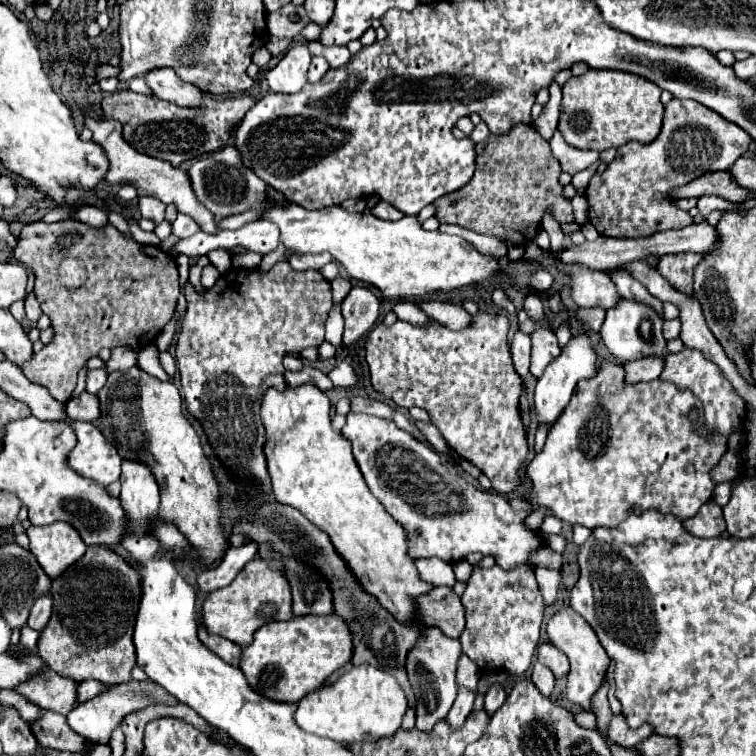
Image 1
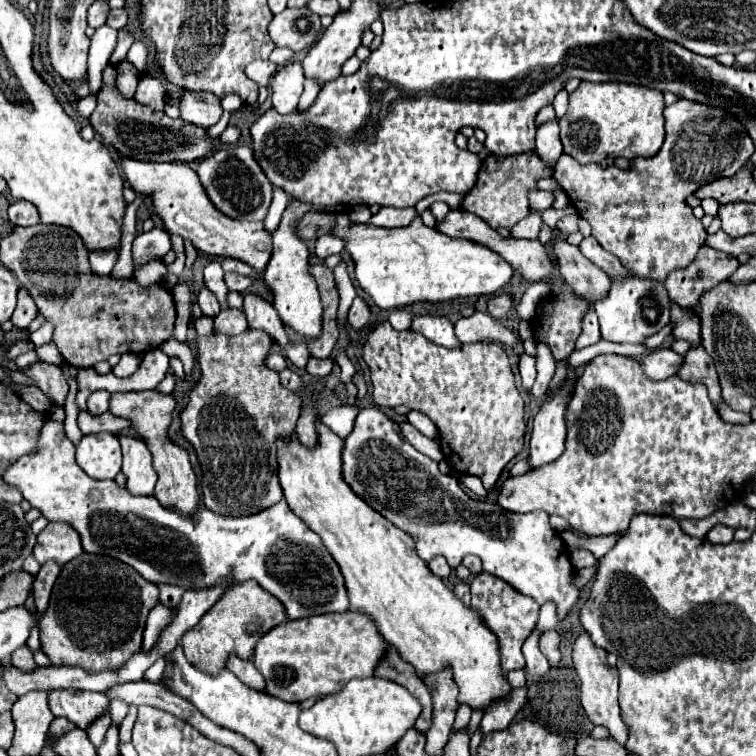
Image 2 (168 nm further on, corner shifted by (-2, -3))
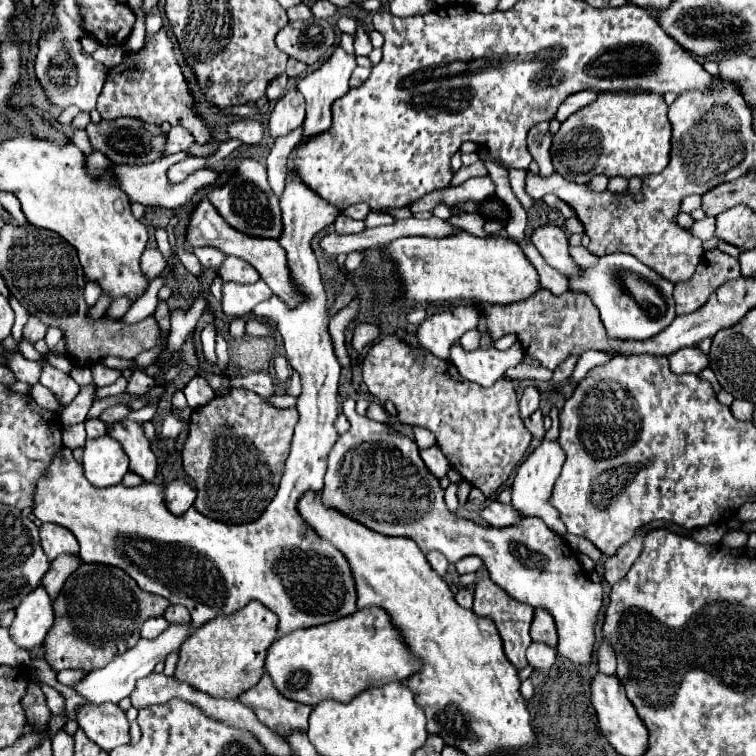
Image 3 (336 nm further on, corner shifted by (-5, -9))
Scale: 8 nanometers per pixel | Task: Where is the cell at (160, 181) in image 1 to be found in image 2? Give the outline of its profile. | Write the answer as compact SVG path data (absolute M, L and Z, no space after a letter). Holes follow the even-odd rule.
M122 158L122 170L136 192L152 198L170 234L190 240L198 252L218 258L236 258L250 264L254 270L266 268L272 254L272 234L264 228L264 222L240 222L220 214L206 196L198 174L188 164L156 164Z

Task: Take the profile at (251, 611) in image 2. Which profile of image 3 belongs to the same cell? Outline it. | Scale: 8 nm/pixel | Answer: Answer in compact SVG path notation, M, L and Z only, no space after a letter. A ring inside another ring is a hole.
M255 600L231 616L217 616L197 628L179 650L175 678L215 698L237 698L263 676L267 648L279 636L279 618Z

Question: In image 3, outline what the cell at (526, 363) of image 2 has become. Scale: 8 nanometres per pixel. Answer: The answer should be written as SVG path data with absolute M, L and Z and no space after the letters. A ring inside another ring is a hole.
M527 386L521 400L519 400L519 410L521 410L521 416L527 418L531 416L535 410L539 408L539 390L535 386Z

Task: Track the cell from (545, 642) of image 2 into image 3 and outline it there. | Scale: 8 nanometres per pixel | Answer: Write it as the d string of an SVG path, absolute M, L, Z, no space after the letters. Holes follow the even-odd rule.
M541 608L535 610L535 618L531 624L531 638L533 638L533 642L543 642L543 644L555 648L557 630L555 630L555 622L549 612L545 612Z

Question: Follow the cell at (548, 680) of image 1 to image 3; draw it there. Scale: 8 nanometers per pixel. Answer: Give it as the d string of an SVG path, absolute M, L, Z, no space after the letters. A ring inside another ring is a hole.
M533 642L527 648L527 660L535 670L549 670L555 662L555 656L557 656L557 652L541 642Z

